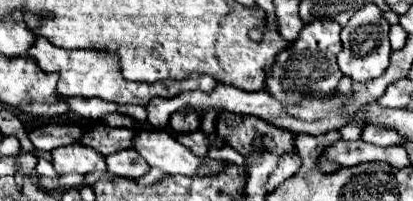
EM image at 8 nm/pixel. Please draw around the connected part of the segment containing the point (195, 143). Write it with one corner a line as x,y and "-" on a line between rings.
197,130
197,132
193,132
193,134
177,136
177,140
179,140
183,146
187,146
195,156
205,158
205,154
207,154
207,136
205,136
201,130

